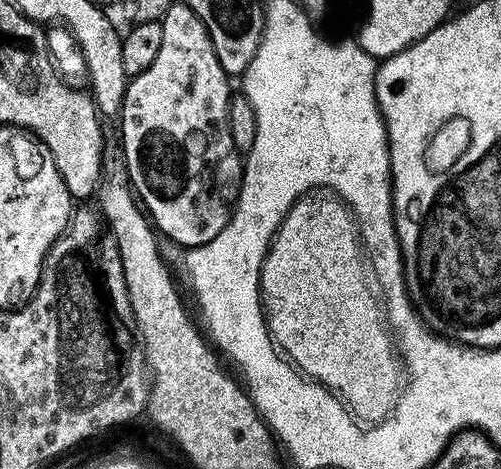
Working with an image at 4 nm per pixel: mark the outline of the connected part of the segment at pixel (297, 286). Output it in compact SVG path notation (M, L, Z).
M318 189L298 198L295 205L288 211L287 217L280 223L276 237L272 239L269 245L268 255L261 266L260 289L262 311L265 315L265 324L268 326L269 335L272 336L273 342L288 357L289 361L306 378L323 384L337 395L341 402L348 407L350 414L355 419L367 425L376 425L390 417L400 397L401 386L405 377L405 367L401 356L393 352L391 338L385 339L385 335L381 335L381 343L377 343L377 327L373 327L373 323L377 323L377 319L373 319L371 309L367 305L369 303L369 295L373 295L373 287L365 287L365 283L369 283L370 275L370 262L364 253L359 238L358 225L352 211L346 206L344 200L334 192L327 189Z

